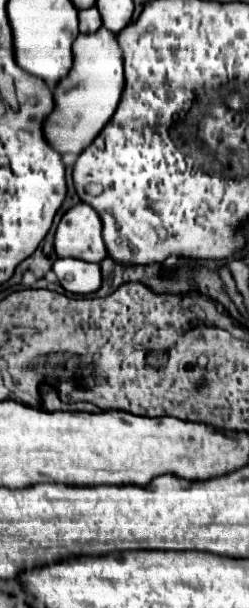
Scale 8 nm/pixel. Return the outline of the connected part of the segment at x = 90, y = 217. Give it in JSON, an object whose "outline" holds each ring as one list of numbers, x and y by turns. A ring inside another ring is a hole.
{"outline":[[79,203,59,221,55,231,55,251,59,257,75,257,99,263,107,257,103,241,103,223,93,207]]}

